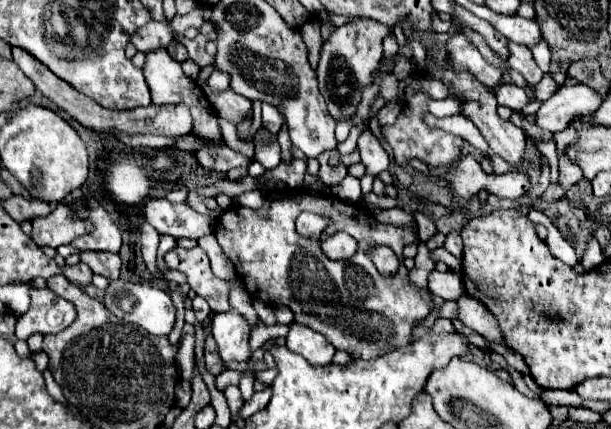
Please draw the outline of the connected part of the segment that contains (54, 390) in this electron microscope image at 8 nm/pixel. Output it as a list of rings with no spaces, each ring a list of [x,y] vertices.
[[[46,368],[42,374],[44,374],[44,380],[46,380],[46,388],[48,388],[48,394],[50,394],[54,400],[58,400],[58,402],[66,404],[66,400],[64,400],[64,396],[62,396],[62,390],[60,390],[60,386],[54,382],[54,378],[52,378],[50,370]]]

